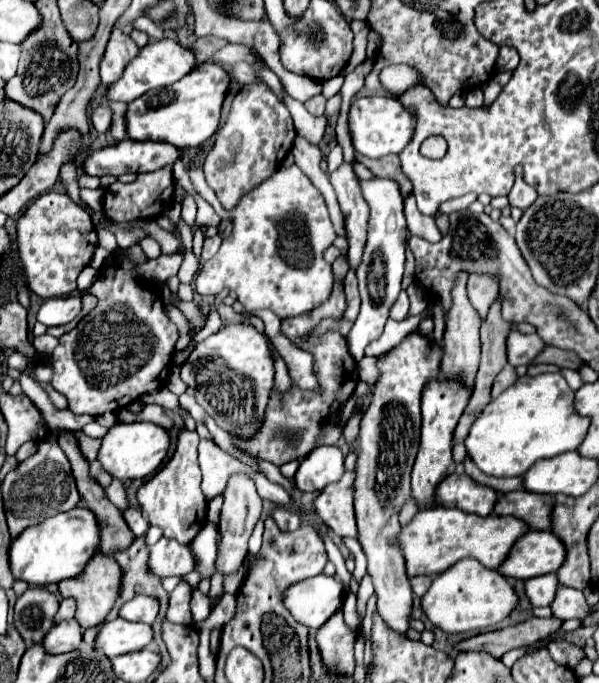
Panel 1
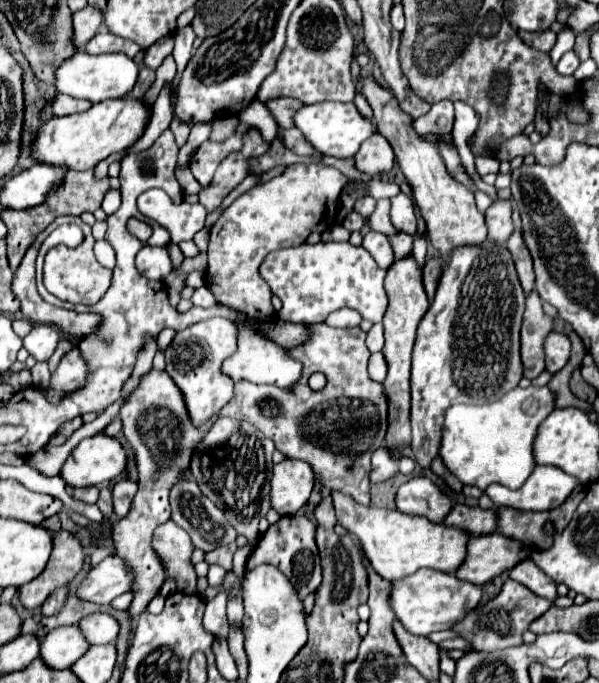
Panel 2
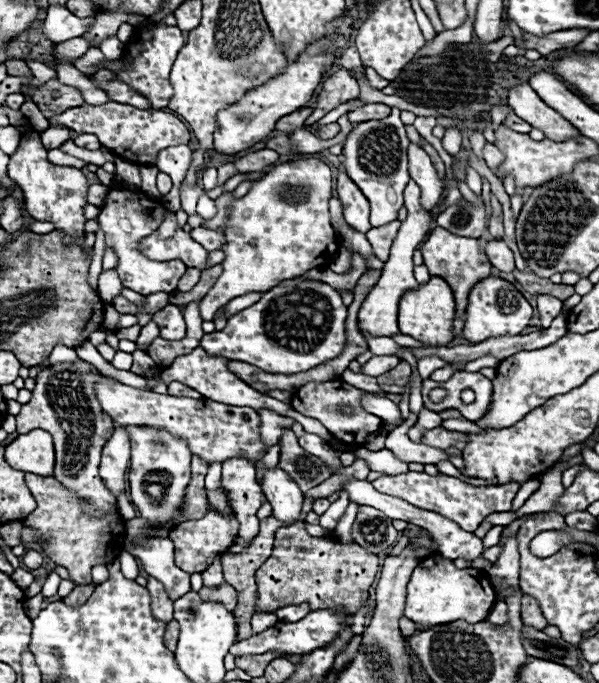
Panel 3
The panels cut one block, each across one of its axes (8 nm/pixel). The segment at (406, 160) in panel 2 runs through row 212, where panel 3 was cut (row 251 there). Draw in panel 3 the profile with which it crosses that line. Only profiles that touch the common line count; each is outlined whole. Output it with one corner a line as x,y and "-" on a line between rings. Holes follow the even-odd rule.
434,228
430,232
430,236
426,238
426,242
422,244
422,254
424,254
424,264
430,270
430,276
440,276
444,278
452,292
454,292
454,300
456,300
456,316
462,316
466,310
466,302
468,302
468,292
474,286
476,280
482,280
486,274
492,272
492,264
488,262
486,254
480,252
478,240
476,238
466,238
466,236
456,236
452,232
448,232
446,228

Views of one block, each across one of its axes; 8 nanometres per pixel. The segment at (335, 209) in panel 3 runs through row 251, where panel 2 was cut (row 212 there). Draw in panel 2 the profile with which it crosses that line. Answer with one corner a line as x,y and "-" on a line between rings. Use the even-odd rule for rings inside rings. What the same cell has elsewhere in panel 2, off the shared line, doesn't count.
362,196
354,204
354,212
358,212
362,218
368,218
374,212
374,206
376,206
376,200
372,196

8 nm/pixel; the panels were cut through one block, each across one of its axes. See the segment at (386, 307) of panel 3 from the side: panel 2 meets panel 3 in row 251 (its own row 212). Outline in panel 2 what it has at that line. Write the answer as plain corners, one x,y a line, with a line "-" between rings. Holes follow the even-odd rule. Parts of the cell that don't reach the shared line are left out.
398,194
392,198
392,210
390,210
390,216
392,216
392,224
396,228
400,228
402,232
414,236
416,234
416,228
418,228
418,220
416,220
416,214
414,214
414,202
410,196
406,194

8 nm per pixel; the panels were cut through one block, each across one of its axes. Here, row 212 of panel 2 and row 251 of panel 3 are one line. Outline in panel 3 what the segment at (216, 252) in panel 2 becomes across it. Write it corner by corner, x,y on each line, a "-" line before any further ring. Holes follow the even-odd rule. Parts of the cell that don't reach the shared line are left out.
292,160
284,164
276,164
270,172
266,172
262,178
252,182
252,188
242,198
232,198
230,194
224,194
216,200
218,214
212,220
206,220
206,226
226,228
226,244
222,252
226,258
222,260
222,274
216,280
216,284
208,290
208,294
202,298
200,304
200,316
204,320
212,320
216,310
226,306
232,298
244,296
248,292
266,292
268,288
274,288
278,282
302,276
304,272
320,266
318,258
330,250
336,252
336,232
330,222
328,214
328,200
332,198
332,176
330,168
318,160

